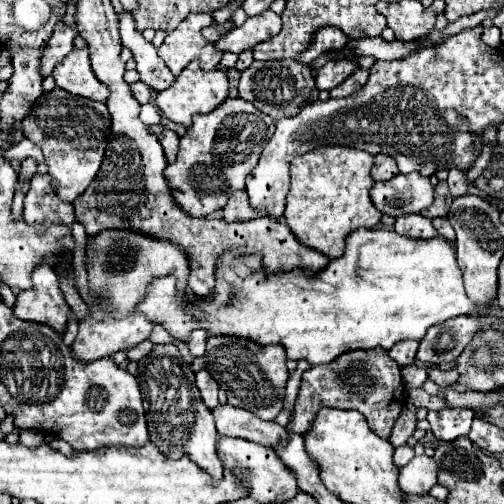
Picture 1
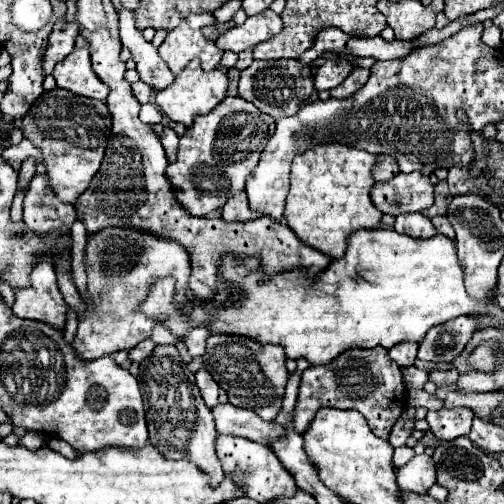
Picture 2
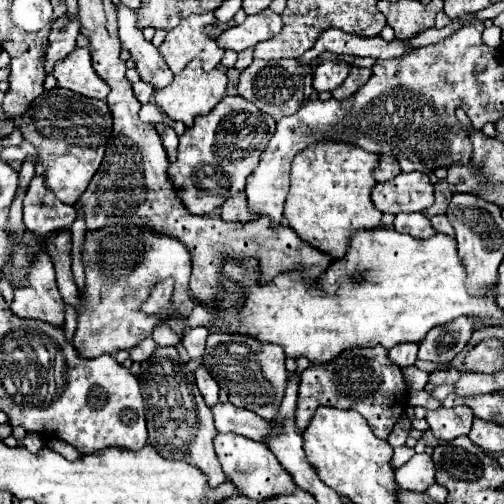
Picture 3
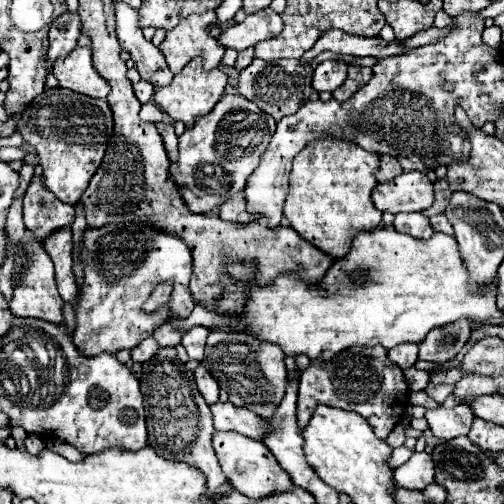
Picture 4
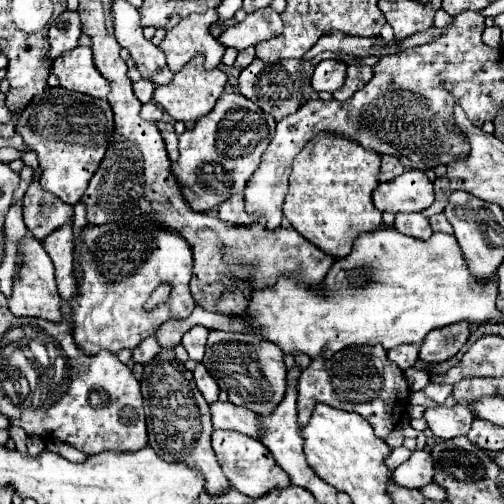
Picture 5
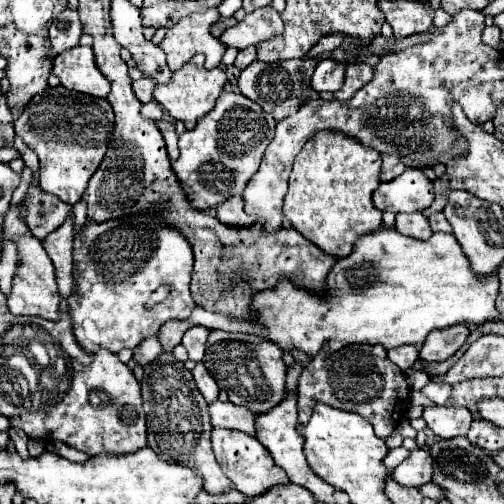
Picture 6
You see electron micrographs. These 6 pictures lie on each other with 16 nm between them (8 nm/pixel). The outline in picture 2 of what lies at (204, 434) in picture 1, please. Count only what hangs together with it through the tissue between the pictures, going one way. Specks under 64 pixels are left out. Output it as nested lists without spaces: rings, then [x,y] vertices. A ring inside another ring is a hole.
[[[156,346],[152,356],[140,362],[138,384],[142,388],[150,442],[158,452],[166,458],[186,458],[210,476],[212,486],[220,484],[224,480],[224,472],[214,450],[214,438],[218,434],[214,418],[196,388],[194,374],[182,362],[176,346]]]

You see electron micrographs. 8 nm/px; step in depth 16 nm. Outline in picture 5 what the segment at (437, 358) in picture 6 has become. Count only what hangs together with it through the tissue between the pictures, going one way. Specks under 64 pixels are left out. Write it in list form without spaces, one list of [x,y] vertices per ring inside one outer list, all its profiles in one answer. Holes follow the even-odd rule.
[[[452,324],[452,328],[438,328],[430,332],[420,346],[420,360],[424,362],[444,362],[452,358],[468,340],[470,324]]]

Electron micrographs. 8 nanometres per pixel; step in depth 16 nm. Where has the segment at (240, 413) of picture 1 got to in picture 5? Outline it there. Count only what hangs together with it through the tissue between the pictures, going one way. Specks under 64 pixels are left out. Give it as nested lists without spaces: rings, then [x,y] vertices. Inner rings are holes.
[[[214,402],[210,404],[212,424],[222,430],[236,430],[256,438],[256,414],[244,406],[234,406],[230,402]]]

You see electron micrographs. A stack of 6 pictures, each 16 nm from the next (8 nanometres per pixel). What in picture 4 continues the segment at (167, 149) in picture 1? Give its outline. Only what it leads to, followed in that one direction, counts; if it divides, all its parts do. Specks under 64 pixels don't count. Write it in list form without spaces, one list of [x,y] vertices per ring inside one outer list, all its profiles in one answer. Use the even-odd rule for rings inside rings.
[[[158,122],[156,124],[162,140],[164,140],[164,146],[166,146],[166,152],[168,152],[168,158],[170,162],[176,162],[178,158],[178,136],[174,132],[174,126],[172,124],[164,124],[164,122]]]

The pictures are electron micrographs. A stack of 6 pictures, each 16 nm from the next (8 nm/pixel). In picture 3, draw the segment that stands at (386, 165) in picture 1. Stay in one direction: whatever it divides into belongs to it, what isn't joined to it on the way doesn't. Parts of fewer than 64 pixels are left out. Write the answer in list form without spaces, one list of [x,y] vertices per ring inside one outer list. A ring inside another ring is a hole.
[[[380,156],[380,166],[376,168],[374,176],[378,182],[388,182],[392,180],[394,176],[398,176],[402,170],[400,170],[400,164],[394,156]]]

